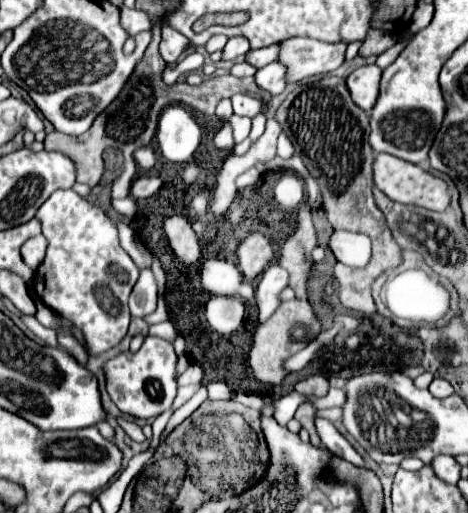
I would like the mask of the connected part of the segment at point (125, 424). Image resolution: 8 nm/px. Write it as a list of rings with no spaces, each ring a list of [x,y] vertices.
[[[121,419],[121,427],[127,431],[127,435],[129,435],[133,441],[137,441],[137,443],[147,441],[147,437],[143,435],[143,431],[141,431],[141,427],[139,427],[139,425],[129,423],[129,421],[123,421],[123,419]]]

